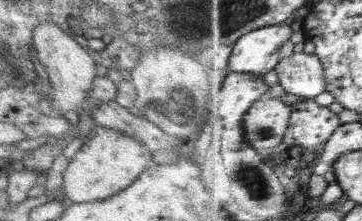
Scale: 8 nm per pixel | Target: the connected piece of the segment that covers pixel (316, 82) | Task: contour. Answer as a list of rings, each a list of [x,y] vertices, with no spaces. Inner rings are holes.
[[[293,53],[281,59],[275,69],[278,84],[299,97],[316,99],[327,92],[325,66],[317,55]]]

